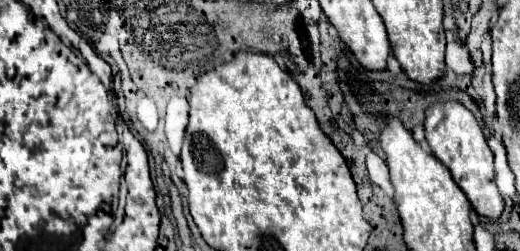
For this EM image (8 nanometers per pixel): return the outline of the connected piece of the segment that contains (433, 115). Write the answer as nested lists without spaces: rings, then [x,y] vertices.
[[[436,102],[426,110],[426,140],[432,154],[452,172],[454,182],[468,196],[472,208],[486,218],[498,218],[502,214],[502,196],[494,184],[494,162],[492,150],[488,148],[486,136],[474,118],[474,114],[460,102]]]

